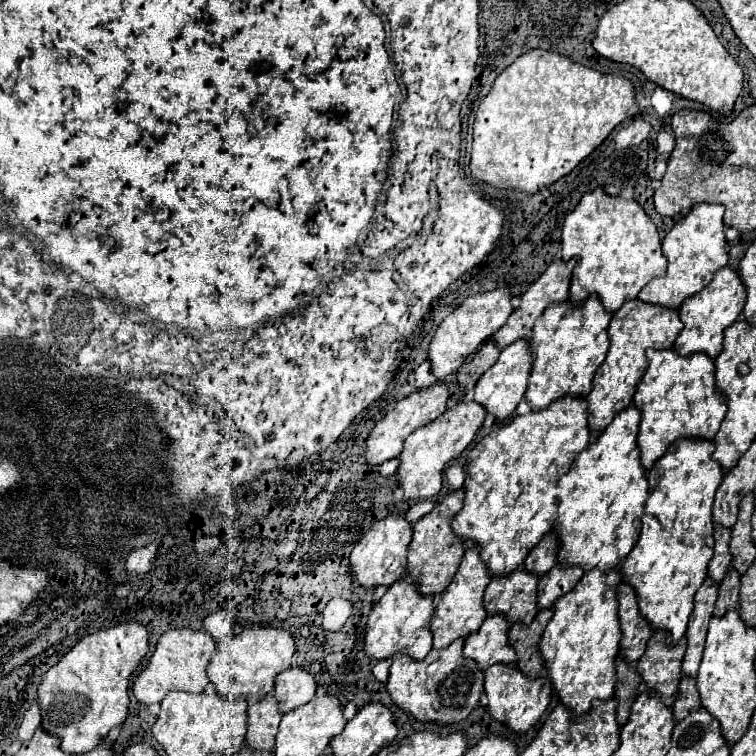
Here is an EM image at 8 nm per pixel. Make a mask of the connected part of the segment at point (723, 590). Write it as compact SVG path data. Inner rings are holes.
M731 568L723 582L719 584L719 600L715 604L715 612L713 616L723 616L727 610L735 610L737 602L739 602L739 574L735 572L735 568Z

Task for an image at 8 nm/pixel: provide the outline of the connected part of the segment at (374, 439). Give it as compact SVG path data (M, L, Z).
M437 382L437 384L433 384L433 386L425 388L425 390L413 392L411 396L403 398L401 402L397 402L397 406L391 412L387 412L375 424L375 428L371 430L371 434L365 440L365 444L367 444L367 448L365 448L365 462L367 462L367 466L373 468L373 466L379 466L379 464L383 464L383 462L387 462L391 458L397 458L399 452L403 450L403 442L405 442L405 438L409 434L413 434L417 428L433 422L437 416L441 416L441 412L445 412L447 398L449 398L447 384Z

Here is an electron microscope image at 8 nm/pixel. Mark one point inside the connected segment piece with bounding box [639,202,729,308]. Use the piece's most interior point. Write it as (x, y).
(695, 247)

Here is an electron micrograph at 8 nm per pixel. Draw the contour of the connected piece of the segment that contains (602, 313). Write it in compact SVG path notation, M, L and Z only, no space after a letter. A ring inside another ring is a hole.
M597 296L587 298L583 306L567 302L555 304L543 312L541 320L535 322L529 336L529 350L533 354L531 374L525 390L525 400L533 412L547 408L561 396L585 398L591 392L595 370L603 364L609 350L609 314Z

